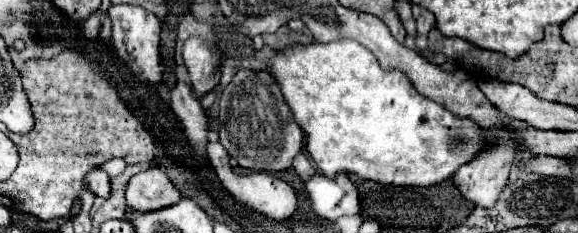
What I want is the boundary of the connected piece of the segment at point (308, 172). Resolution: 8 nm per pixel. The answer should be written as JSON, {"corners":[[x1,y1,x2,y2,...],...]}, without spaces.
{"corners":[[299,153,299,155,293,159,293,169,297,171,297,175,299,175,303,181,309,181,309,179,317,173,317,169,311,165,311,161,309,161,303,153]]}

